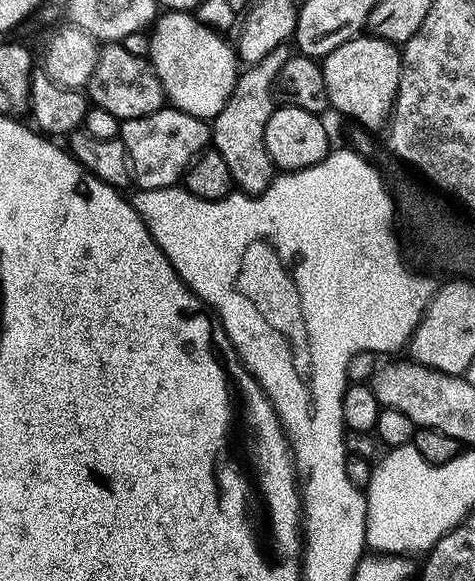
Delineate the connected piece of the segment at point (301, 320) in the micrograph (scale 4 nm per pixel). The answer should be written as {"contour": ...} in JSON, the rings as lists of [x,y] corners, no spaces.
{"contour":[[[339,148],[336,150],[328,151],[327,157],[323,159],[319,164],[314,164],[308,168],[302,168],[296,172],[283,172],[282,174],[276,175],[271,185],[268,186],[267,191],[261,193],[259,196],[249,196],[244,194],[232,194],[226,196],[224,200],[202,200],[197,198],[194,194],[187,191],[182,186],[172,186],[170,188],[144,188],[136,191],[136,196],[130,197],[131,205],[137,210],[137,214],[145,222],[145,226],[149,230],[149,234],[157,242],[157,246],[161,246],[161,250],[165,254],[165,258],[169,258],[169,262],[177,270],[177,274],[187,283],[188,288],[207,305],[208,309],[218,319],[230,329],[234,328],[237,330],[237,334],[241,340],[235,344],[235,353],[238,354],[240,360],[243,361],[244,366],[247,367],[247,371],[251,373],[253,379],[259,382],[259,385],[263,388],[264,392],[267,393],[268,398],[271,400],[271,405],[275,408],[275,415],[279,418],[279,423],[282,424],[284,433],[287,438],[289,445],[290,455],[295,461],[295,470],[298,479],[301,481],[301,532],[305,537],[305,547],[302,549],[301,556],[356,556],[359,560],[362,560],[365,555],[365,549],[367,548],[367,539],[365,538],[365,514],[367,513],[367,497],[364,489],[353,486],[353,483],[349,482],[349,478],[346,477],[346,460],[349,453],[349,447],[345,441],[343,441],[343,432],[345,433],[345,425],[343,423],[343,406],[341,403],[341,393],[349,387],[349,379],[347,380],[347,360],[354,358],[358,352],[395,352],[399,347],[406,345],[410,341],[411,335],[414,334],[415,328],[419,325],[419,321],[423,318],[423,312],[427,308],[427,303],[430,302],[427,299],[427,284],[421,284],[415,281],[414,284],[409,286],[409,290],[405,290],[406,276],[403,273],[403,268],[400,268],[399,261],[395,256],[395,249],[392,247],[392,240],[388,233],[388,225],[391,221],[396,219],[395,207],[392,204],[392,193],[389,191],[388,185],[383,185],[383,180],[379,177],[379,172],[366,160],[363,156],[358,156],[355,152],[350,152],[347,148]]]}

